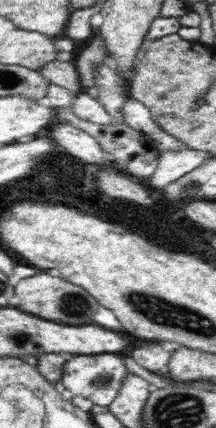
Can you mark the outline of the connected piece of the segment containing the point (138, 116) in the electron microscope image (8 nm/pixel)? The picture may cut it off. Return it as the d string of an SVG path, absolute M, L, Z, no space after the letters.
M131 98L126 102L126 106L123 107L125 110L125 122L132 128L140 130L145 133L150 141L155 142L155 149L160 151L164 148L171 148L171 150L187 150L180 141L176 141L172 135L168 135L166 131L163 131L154 123L148 108Z

